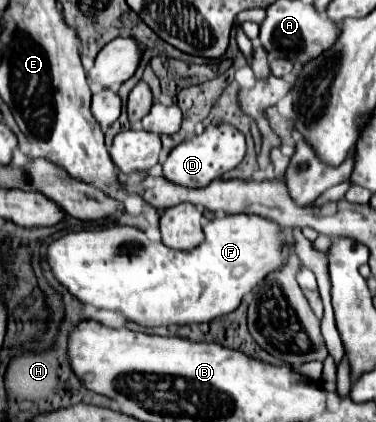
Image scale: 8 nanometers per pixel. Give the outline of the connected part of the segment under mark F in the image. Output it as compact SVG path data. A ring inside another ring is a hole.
M259 215L215 217L203 227L205 239L191 251L173 251L161 241L151 241L141 229L129 225L109 225L101 229L83 229L67 233L47 247L47 263L55 279L81 303L97 309L119 311L127 321L141 327L169 327L207 323L233 313L243 295L249 293L265 275L283 265L283 247L289 245L289 233L277 223Z

